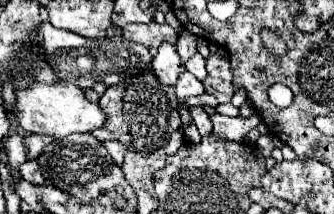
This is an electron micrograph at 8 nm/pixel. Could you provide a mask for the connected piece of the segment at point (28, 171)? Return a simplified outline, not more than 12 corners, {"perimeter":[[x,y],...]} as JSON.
{"perimeter":[[37,159],[25,161],[19,175],[35,185],[45,183]]}

